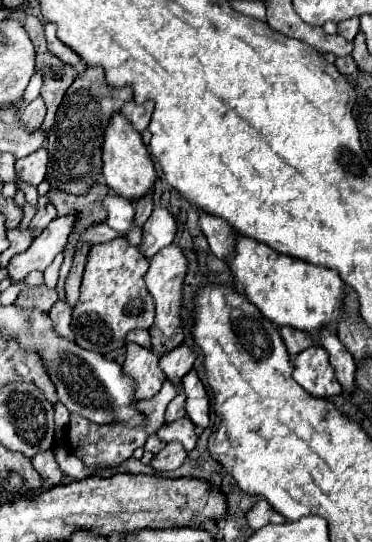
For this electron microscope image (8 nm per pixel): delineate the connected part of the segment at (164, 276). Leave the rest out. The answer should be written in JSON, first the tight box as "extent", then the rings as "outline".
{"extent":[145,245,187,355],"outline":[[[169,245],[165,249],[161,249],[151,261],[149,261],[149,271],[145,275],[145,283],[149,293],[155,299],[155,307],[157,307],[157,317],[153,327],[149,329],[151,333],[151,343],[153,343],[153,353],[163,355],[169,353],[173,347],[183,343],[183,279],[187,273],[187,257],[183,255],[181,247],[177,245]]]}

